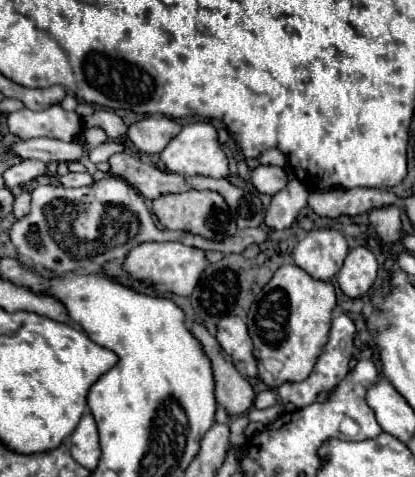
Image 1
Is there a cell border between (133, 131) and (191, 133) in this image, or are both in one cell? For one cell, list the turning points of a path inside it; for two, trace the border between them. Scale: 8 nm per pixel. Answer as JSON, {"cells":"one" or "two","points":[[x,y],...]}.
{"cells":"two","points":[[157,157],[160,155],[160,152],[162,152],[162,150],[164,150],[164,148],[166,148],[166,146],[181,132],[183,124]]}

